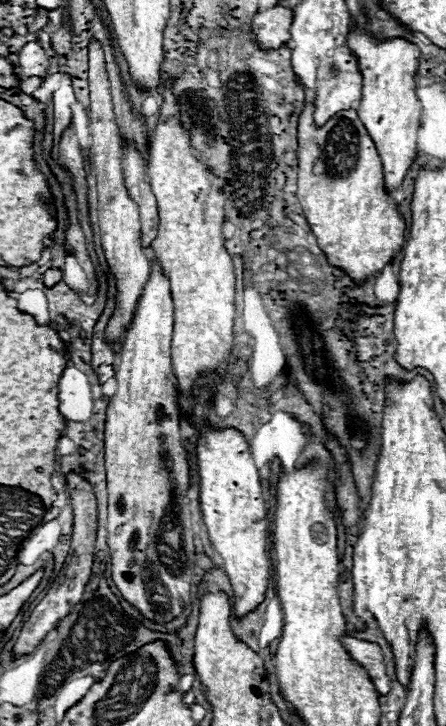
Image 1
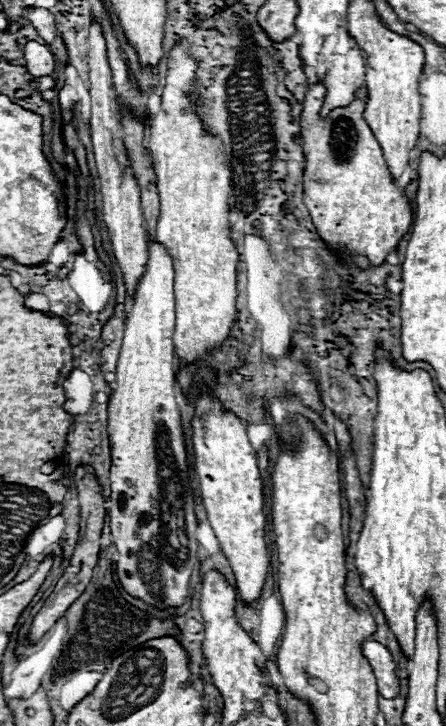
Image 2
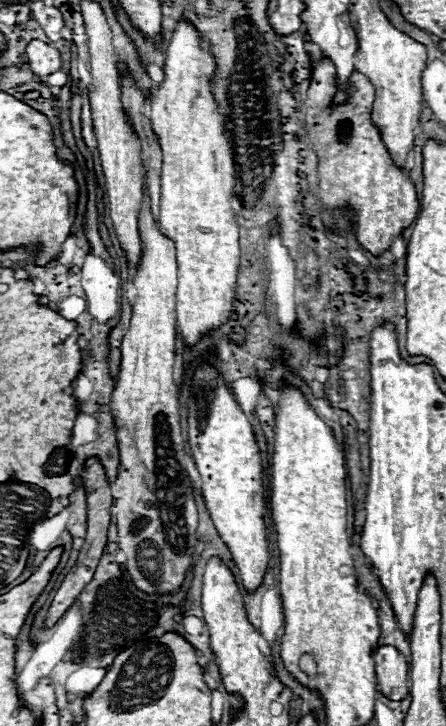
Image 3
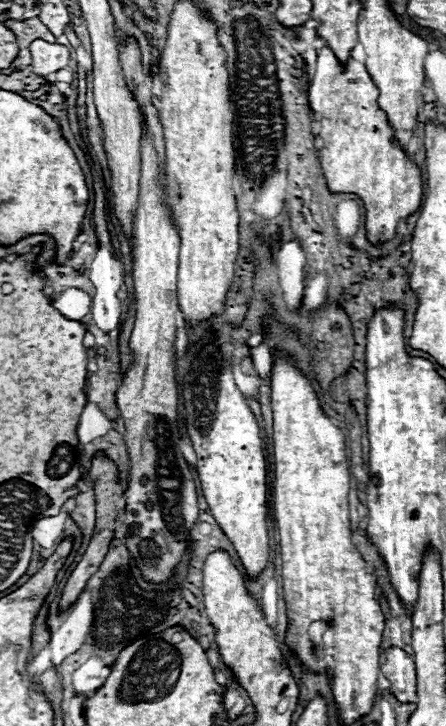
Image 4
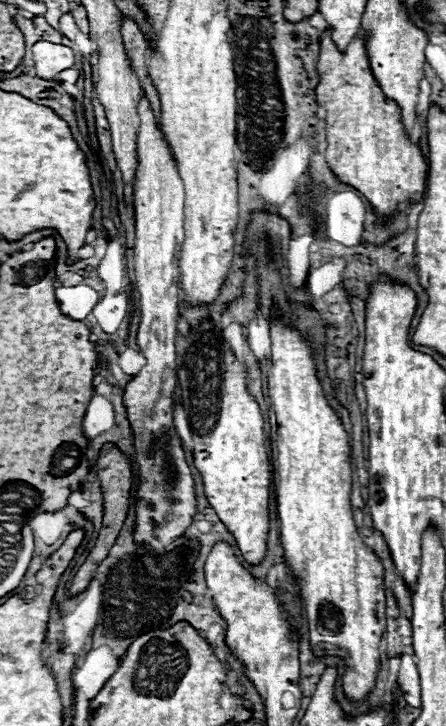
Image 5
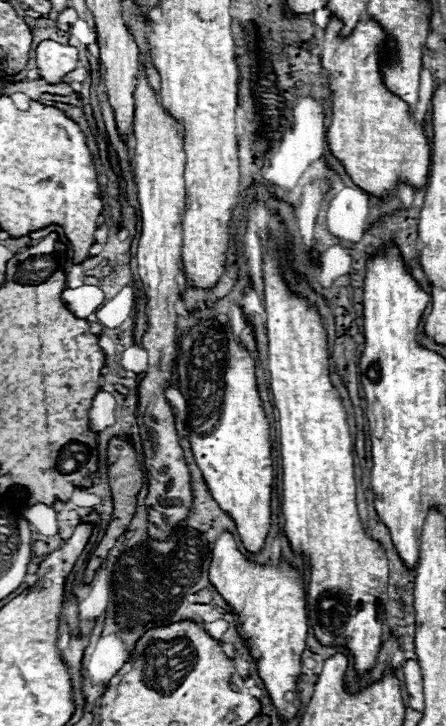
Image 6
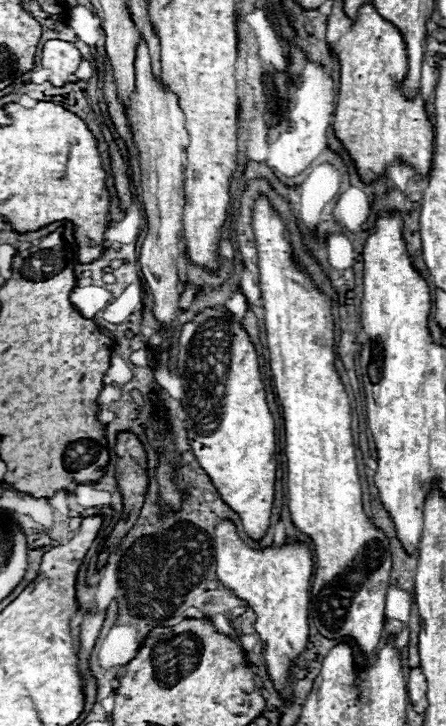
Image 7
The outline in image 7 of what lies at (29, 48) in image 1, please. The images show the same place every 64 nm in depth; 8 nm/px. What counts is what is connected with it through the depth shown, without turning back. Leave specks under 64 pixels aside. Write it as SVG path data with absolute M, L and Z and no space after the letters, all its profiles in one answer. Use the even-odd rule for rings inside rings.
M48 40L42 46L40 64L50 72L48 82L54 86L64 86L68 82L68 76L76 72L80 64L80 52L74 44L64 40Z

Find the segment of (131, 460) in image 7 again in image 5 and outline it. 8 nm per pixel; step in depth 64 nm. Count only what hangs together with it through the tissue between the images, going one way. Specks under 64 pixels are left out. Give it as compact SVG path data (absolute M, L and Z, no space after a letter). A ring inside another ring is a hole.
M106 444L102 450L100 450L100 456L96 460L96 466L98 466L98 480L100 480L100 490L102 490L102 500L104 500L104 512L102 512L102 530L98 534L98 540L94 544L94 548L90 550L90 554L86 556L84 564L78 568L74 580L72 580L72 586L70 586L70 596L78 596L80 592L84 592L96 572L96 568L100 566L100 562L108 556L110 552L110 546L114 544L116 540L116 534L118 530L122 528L124 524L124 518L128 514L128 508L130 508L130 490L132 490L132 482L134 482L134 476L132 476L132 468L130 468L130 460L126 456L122 456L118 452L118 448L114 448L112 444Z

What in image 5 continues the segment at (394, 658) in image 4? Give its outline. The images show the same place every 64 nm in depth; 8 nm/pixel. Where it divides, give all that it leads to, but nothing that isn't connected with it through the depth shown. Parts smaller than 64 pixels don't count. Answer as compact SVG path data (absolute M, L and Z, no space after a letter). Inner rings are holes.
M400 654L398 658L400 658L400 670L396 676L398 690L402 698L406 700L406 704L418 708L420 706L420 676L418 676L416 662L412 660L410 654Z

